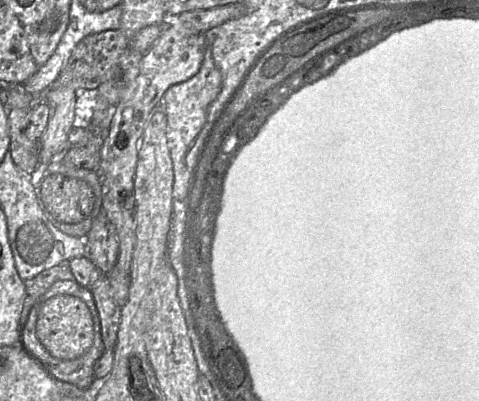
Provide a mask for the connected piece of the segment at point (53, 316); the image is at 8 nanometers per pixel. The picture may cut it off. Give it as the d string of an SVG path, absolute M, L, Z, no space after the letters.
M58 296L46 301L39 310L36 335L43 347L56 359L70 361L84 355L94 340L93 318L89 307L74 296Z

